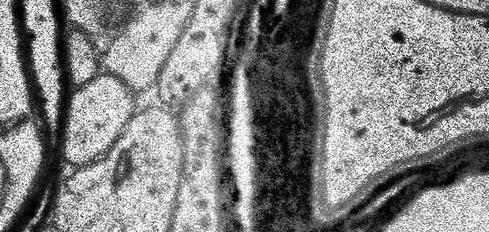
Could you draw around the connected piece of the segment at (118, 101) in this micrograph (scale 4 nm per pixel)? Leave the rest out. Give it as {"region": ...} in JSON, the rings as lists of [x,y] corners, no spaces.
{"region":[[[104,72],[95,80],[91,80],[91,84],[78,86],[72,93],[73,95],[70,98],[68,95],[67,105],[63,110],[65,139],[61,142],[61,150],[65,153],[66,160],[70,162],[70,167],[80,168],[95,164],[100,158],[107,156],[107,152],[111,152],[111,148],[115,148],[115,140],[119,140],[119,136],[123,136],[123,128],[127,128],[127,124],[131,124],[133,119],[135,113],[133,98],[135,98],[135,94],[123,80]]]}

